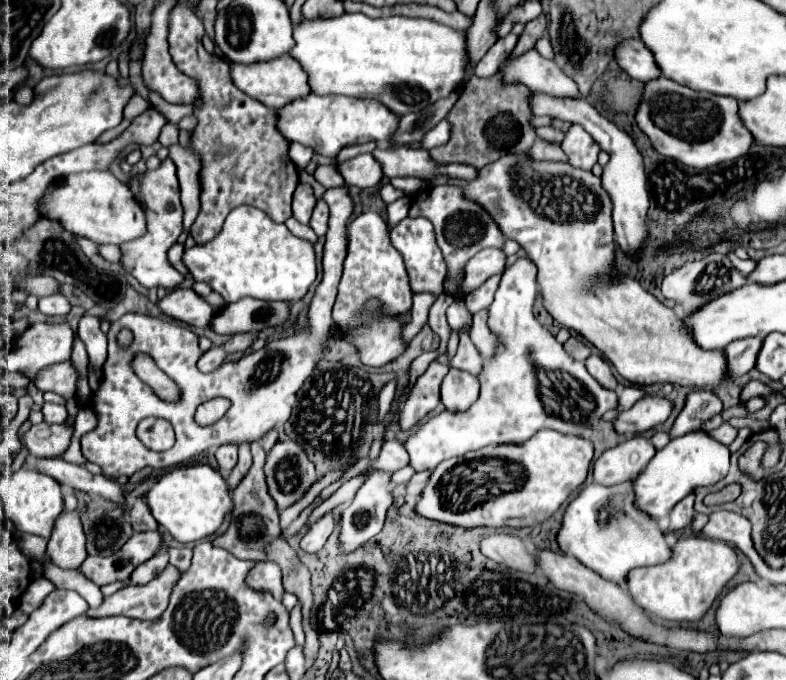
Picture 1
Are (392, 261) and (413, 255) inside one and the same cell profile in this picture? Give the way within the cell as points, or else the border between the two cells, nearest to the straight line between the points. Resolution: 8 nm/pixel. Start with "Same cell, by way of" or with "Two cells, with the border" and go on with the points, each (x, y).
Two cells, with the border (389, 233), (392, 246), (394, 246), (394, 248), (396, 248), (396, 250), (402, 255), (409, 276), (410, 288), (412, 289), (413, 293)

